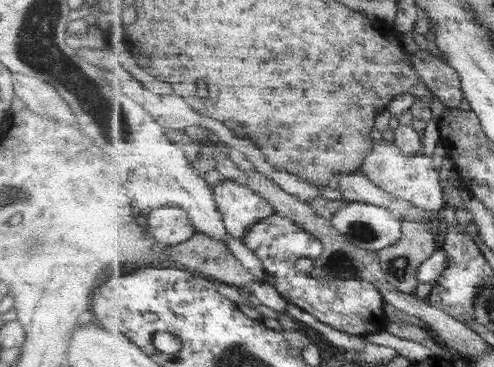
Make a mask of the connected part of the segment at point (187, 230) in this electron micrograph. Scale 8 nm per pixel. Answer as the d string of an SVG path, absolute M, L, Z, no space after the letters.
M177 206L153 209L142 218L148 223L147 230L165 246L187 242L197 233L189 213Z

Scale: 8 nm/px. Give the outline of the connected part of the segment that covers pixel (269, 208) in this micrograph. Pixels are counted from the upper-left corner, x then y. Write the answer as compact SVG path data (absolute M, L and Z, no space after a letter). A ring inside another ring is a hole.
M223 179L213 188L228 234L243 240L260 220L276 213L273 205L247 185Z

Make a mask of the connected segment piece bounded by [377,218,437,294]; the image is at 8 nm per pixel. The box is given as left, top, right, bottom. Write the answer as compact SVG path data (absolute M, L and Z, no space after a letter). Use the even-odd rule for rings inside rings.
M401 219L401 238L377 253L388 281L401 293L413 294L417 284L421 283L417 278L418 270L437 252L437 242L435 231L429 225Z

